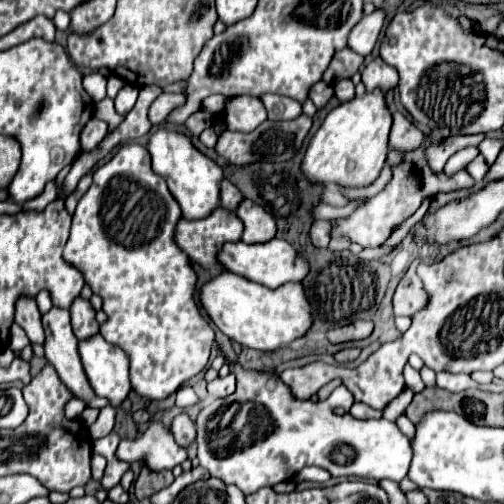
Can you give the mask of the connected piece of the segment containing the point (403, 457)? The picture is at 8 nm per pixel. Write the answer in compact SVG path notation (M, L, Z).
M226 360L226 364L230 366L230 372L236 376L236 390L234 394L226 396L226 398L218 398L214 400L210 406L204 406L198 416L196 416L196 430L198 430L198 438L196 438L196 444L198 444L198 460L200 460L200 466L204 466L210 476L214 478L220 478L224 484L236 484L244 494L252 494L256 492L258 488L264 488L264 486L276 486L278 482L284 482L284 480L290 480L294 474L298 474L304 466L320 466L324 470L328 470L334 478L338 476L360 476L360 478L374 478L374 480L382 480L382 478L390 478L390 480L396 480L400 482L406 472L408 472L408 466L410 466L410 460L412 460L412 448L410 448L410 442L406 440L404 434L398 432L398 426L386 418L378 418L378 420L358 420L350 414L334 414L334 406L330 406L330 398L326 400L298 400L292 390L288 390L288 386L284 386L284 382L280 382L280 376L274 372L274 370L268 370L268 372L262 372L262 370L246 370L242 368L236 360Z

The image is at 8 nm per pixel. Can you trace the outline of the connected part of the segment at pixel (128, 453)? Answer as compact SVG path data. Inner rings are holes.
M150 418L148 428L136 438L122 438L118 458L124 462L142 460L154 472L172 470L186 460L186 450L176 444L174 436L158 418Z

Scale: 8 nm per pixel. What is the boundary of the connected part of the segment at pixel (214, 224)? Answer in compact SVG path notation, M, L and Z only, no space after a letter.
M218 206L208 218L200 218L200 220L196 220L196 222L192 222L192 220L188 220L188 218L180 218L180 222L178 222L176 230L174 230L174 240L176 240L176 244L180 246L180 250L184 250L184 252L188 254L190 260L198 262L200 266L204 266L204 268L208 268L208 270L216 268L218 272L224 272L224 270L220 268L218 260L216 260L218 250L222 248L224 242L238 242L240 236L242 236L242 222L240 222L240 218L238 218L234 212L224 210L222 206Z

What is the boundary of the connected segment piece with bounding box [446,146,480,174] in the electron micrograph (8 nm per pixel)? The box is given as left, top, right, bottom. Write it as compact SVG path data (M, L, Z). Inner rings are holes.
M466 146L466 148L462 148L462 150L458 150L456 154L452 154L450 158L448 158L448 162L446 162L446 172L448 174L454 174L456 170L462 170L472 158L476 158L480 154L480 150L478 150L478 146Z

